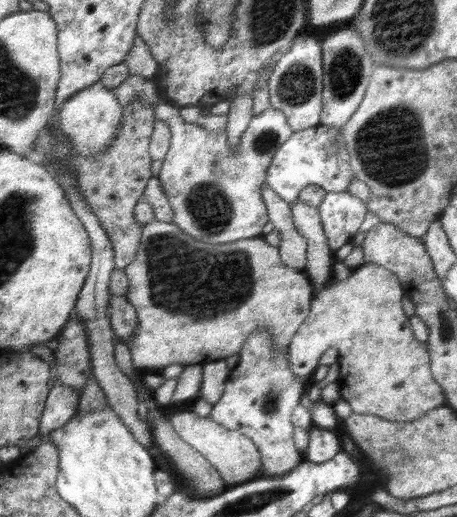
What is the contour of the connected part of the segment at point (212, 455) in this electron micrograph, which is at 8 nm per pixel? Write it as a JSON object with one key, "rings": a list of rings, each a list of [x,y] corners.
{"rings":[[[193,411],[175,413],[169,417],[169,420],[176,434],[180,435],[180,438],[184,439],[188,446],[192,446],[210,462],[210,465],[218,471],[227,486],[236,486],[260,477],[262,455],[255,443],[246,435],[226,429],[209,417],[200,417]]]}

